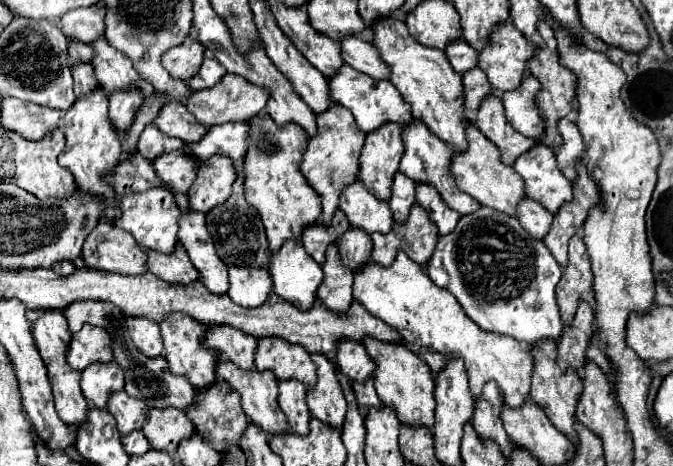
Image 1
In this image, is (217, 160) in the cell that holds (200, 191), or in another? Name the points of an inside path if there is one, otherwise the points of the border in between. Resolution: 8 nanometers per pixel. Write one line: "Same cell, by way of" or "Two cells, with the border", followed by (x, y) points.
Same cell, by way of (209, 174)

